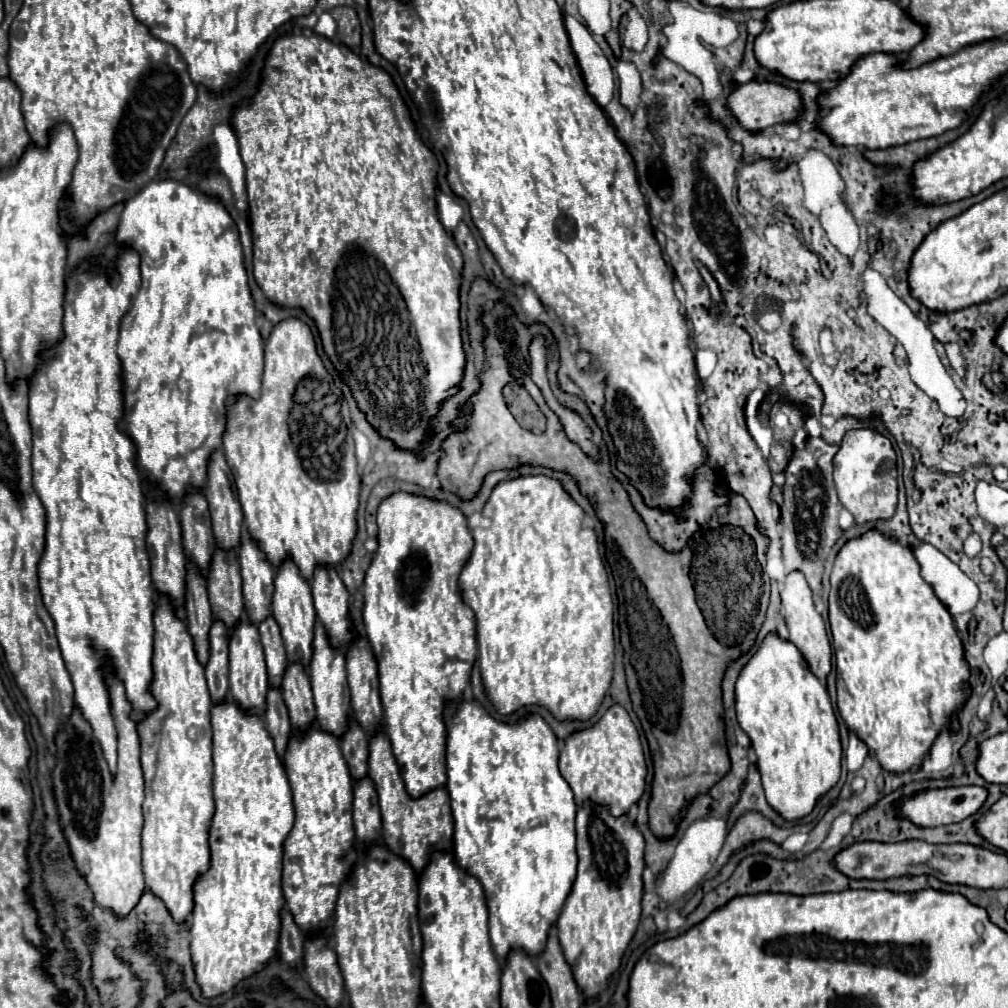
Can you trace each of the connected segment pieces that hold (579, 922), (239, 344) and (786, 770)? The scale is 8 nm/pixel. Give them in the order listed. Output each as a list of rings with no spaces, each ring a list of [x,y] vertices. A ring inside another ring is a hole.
[[[583,802],[575,818],[577,826],[577,876],[571,886],[571,892],[557,918],[557,936],[565,954],[567,964],[573,970],[575,982],[585,996],[597,996],[607,984],[609,976],[621,962],[621,956],[633,938],[637,922],[641,918],[641,896],[643,896],[643,834],[635,824],[629,822],[627,814],[621,818],[609,814],[607,806],[597,806],[595,802]]]
[[[163,178],[149,182],[141,192],[137,192],[131,200],[125,202],[119,226],[117,226],[117,242],[127,242],[135,246],[141,254],[141,278],[143,284],[137,296],[131,302],[129,312],[121,320],[119,332],[119,358],[123,366],[123,388],[125,388],[125,416],[121,428],[131,436],[137,448],[137,464],[141,474],[151,480],[159,482],[161,490],[165,490],[171,498],[181,498],[189,488],[203,488],[207,478],[207,460],[215,448],[221,448],[221,436],[225,430],[225,398],[229,394],[247,394],[251,398],[259,398],[261,390],[261,374],[263,374],[263,336],[257,328],[257,312],[251,298],[251,290],[247,284],[247,270],[243,262],[243,250],[239,242],[239,230],[235,220],[221,204],[219,198],[211,198],[185,182]]]
[[[775,632],[763,638],[759,650],[741,668],[735,682],[735,710],[739,726],[751,738],[767,802],[787,820],[807,816],[817,798],[833,788],[841,776],[841,742],[829,694],[793,642],[783,640]]]

